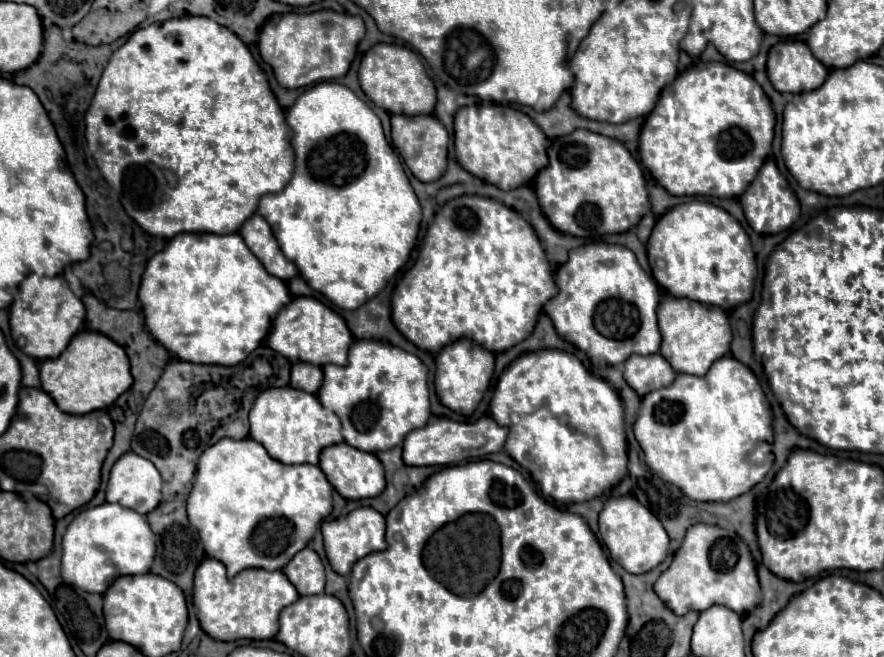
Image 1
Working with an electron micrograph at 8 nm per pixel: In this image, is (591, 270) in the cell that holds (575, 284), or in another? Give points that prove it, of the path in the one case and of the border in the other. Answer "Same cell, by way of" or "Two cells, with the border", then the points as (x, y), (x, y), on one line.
Same cell, by way of (576, 282)

